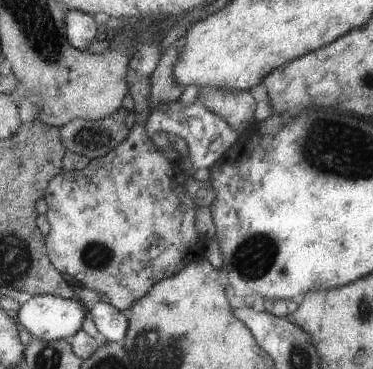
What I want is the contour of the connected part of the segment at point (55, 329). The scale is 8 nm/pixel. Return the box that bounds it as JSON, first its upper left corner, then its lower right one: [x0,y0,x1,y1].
[17,294,86,341]

